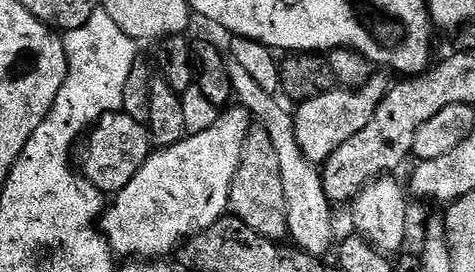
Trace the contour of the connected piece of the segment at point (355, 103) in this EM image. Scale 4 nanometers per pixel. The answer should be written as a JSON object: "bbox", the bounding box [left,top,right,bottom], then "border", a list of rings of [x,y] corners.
{"bbox":[293,76,389,162],"border":[[[374,76],[359,89],[336,88],[325,92],[325,96],[313,96],[313,100],[298,103],[293,117],[301,152],[305,152],[310,162],[326,162],[329,156],[333,156],[333,152],[337,152],[337,148],[341,148],[341,144],[345,144],[345,140],[357,136],[357,132],[361,132],[361,128],[365,128],[365,124],[373,120],[373,112],[377,112],[388,89],[389,82],[380,76]]]}

